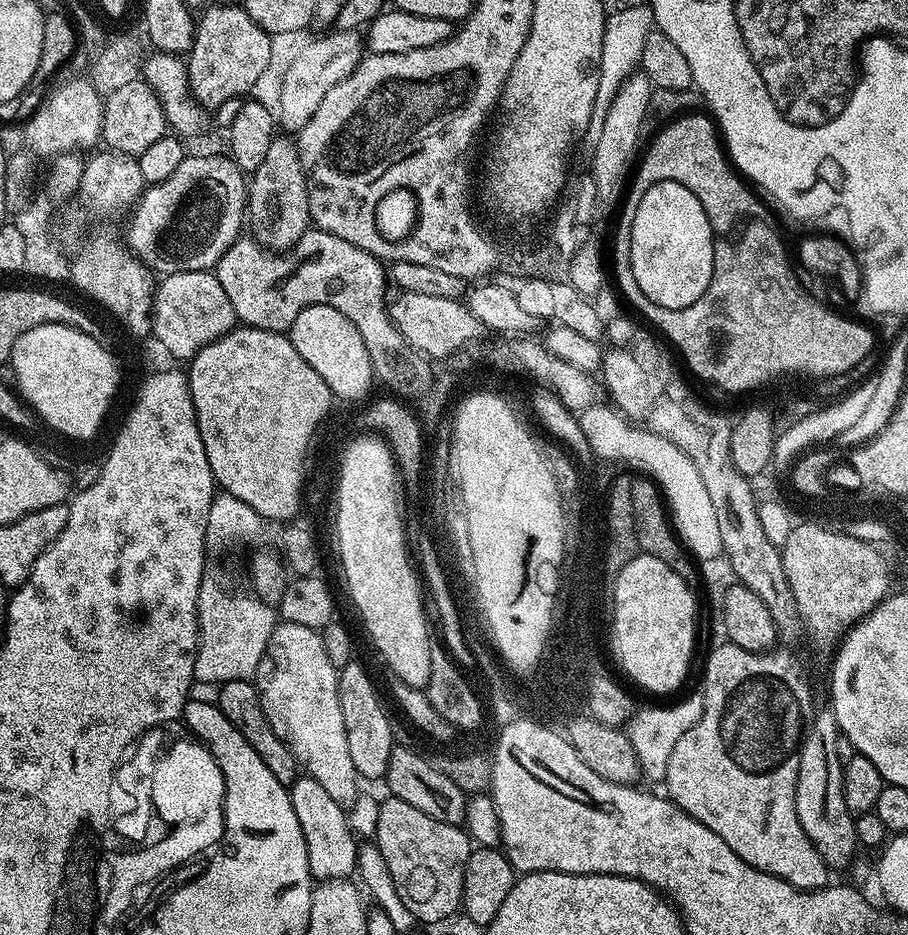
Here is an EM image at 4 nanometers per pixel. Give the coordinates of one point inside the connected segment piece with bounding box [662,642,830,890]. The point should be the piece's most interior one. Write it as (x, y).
(736, 770)

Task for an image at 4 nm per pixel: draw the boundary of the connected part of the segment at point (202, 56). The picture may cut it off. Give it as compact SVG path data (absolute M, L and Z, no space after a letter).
M239 3L216 4L213 8L205 7L204 14L195 21L195 40L191 51L187 53L186 63L189 76L189 90L196 102L206 110L215 110L222 102L240 100L247 97L254 82L261 77L270 62L271 35L246 14Z

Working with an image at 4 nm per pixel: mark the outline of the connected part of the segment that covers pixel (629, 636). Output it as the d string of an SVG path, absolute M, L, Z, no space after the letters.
M639 554L622 566L613 596L612 652L620 668L640 688L648 692L672 692L688 676L692 647L696 644L696 596L681 576L674 574L662 558Z

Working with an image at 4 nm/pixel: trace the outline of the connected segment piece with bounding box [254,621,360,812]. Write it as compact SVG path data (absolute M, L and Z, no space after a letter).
M284 621L277 623L275 631L272 632L271 642L254 677L263 712L271 729L294 754L297 765L316 782L321 783L325 791L329 792L330 798L348 812L356 804L360 777L354 770L354 762L351 761L347 747L346 726L337 692L338 680L338 670L326 655L323 635L312 627Z

